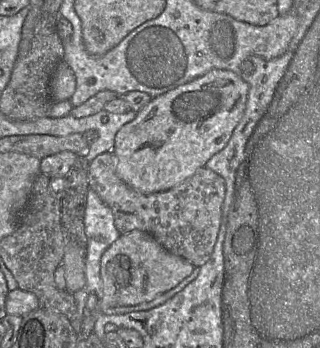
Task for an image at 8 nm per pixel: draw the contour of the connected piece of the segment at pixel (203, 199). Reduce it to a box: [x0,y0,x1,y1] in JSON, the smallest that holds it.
[89,151,225,267]

